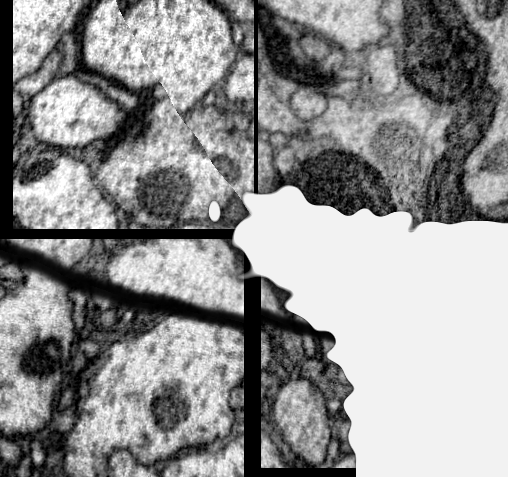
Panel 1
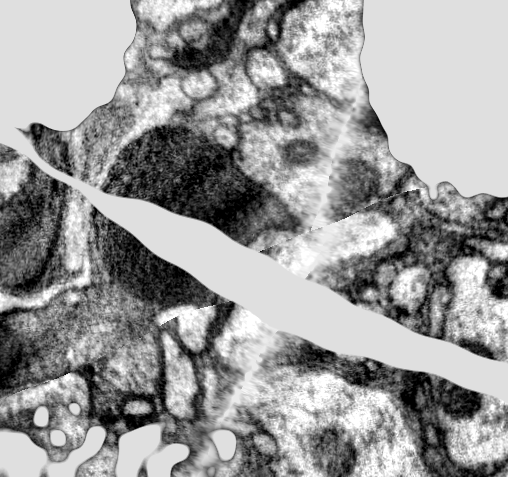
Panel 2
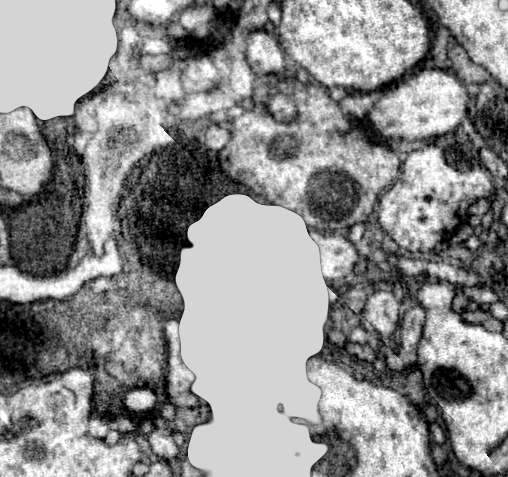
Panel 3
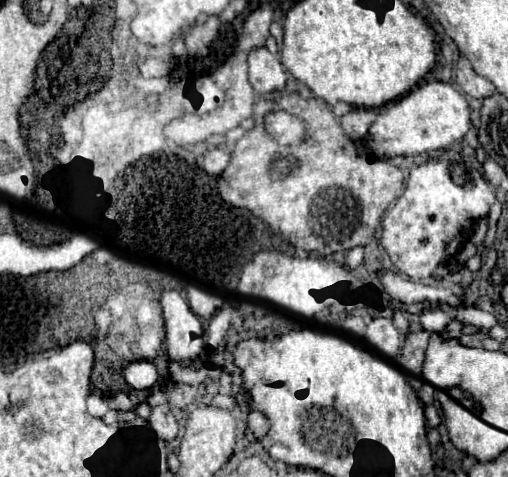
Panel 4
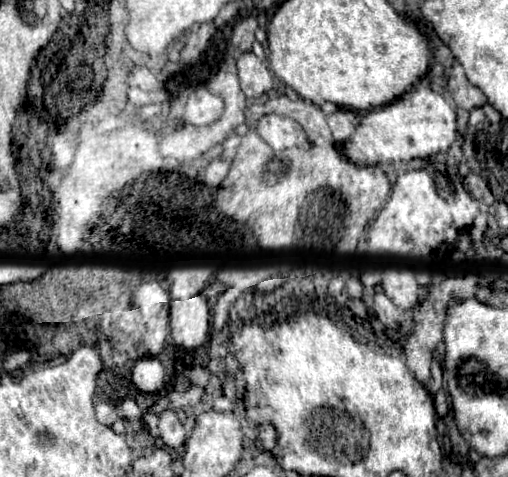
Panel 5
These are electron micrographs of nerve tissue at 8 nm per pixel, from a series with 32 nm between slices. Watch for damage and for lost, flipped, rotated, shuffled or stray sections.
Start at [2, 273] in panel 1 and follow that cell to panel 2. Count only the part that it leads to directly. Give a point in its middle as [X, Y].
[501, 270]

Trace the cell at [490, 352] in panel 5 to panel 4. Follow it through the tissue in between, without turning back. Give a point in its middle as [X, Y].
[477, 392]

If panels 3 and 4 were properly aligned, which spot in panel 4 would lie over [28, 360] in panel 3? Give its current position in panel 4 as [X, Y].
[28, 335]

